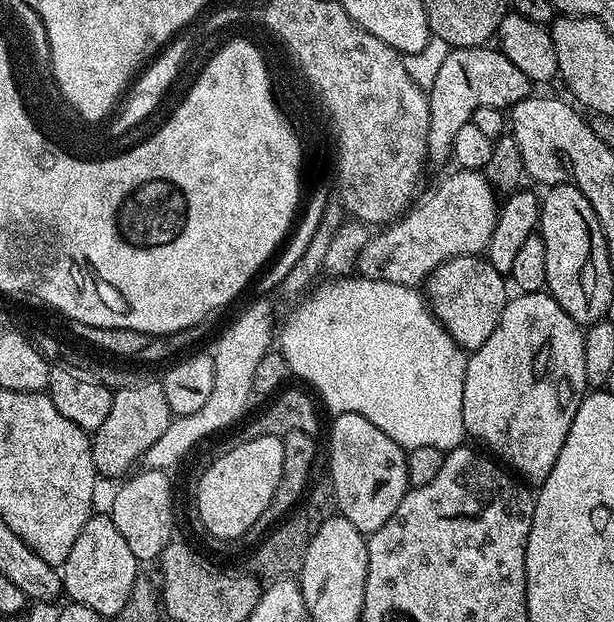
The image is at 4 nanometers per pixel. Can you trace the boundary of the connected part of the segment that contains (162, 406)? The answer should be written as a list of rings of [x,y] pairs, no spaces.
[[[159,381],[140,382],[137,386],[124,386],[112,395],[110,416],[91,435],[92,455],[97,475],[119,479],[126,470],[131,471],[134,462],[139,463],[144,453],[164,432],[173,420],[170,404],[166,404],[166,392]]]

